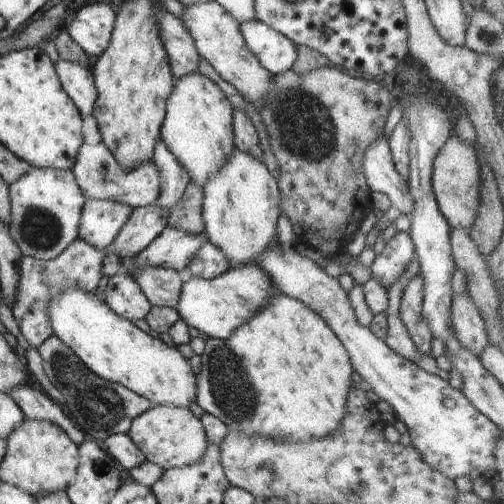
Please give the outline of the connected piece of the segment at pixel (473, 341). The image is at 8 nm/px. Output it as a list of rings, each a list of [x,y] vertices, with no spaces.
[[[454,294],[451,304],[451,324],[458,344],[462,344],[474,356],[480,356],[489,345],[484,318],[480,316],[470,295]]]

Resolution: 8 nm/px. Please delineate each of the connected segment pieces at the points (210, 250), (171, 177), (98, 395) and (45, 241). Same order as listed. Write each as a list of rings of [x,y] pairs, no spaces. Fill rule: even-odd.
[[[206,241],[202,244],[202,248],[196,252],[196,256],[192,258],[188,267],[192,276],[212,280],[218,278],[231,266],[220,248],[216,248],[211,242]]]
[[[161,140],[156,143],[152,162],[158,168],[160,176],[160,196],[156,204],[164,208],[166,214],[170,214],[170,210],[176,206],[176,202],[180,202],[188,183],[191,182],[190,176]]]
[[[56,335],[48,337],[37,350],[50,382],[65,398],[64,408],[85,438],[103,445],[112,434],[128,434],[132,420],[157,405],[121,384],[96,376]]]
[[[32,167],[8,188],[12,214],[9,233],[23,256],[49,261],[79,238],[81,210],[86,198],[72,171]]]

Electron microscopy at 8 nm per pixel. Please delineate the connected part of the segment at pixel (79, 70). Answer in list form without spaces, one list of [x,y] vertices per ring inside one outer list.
[[[62,59],[55,63],[55,68],[62,88],[78,108],[80,116],[93,116],[94,104],[98,100],[93,72],[78,62]]]

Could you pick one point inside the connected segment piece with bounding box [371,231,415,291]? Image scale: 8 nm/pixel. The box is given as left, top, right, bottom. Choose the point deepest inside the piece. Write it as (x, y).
(398, 252)

